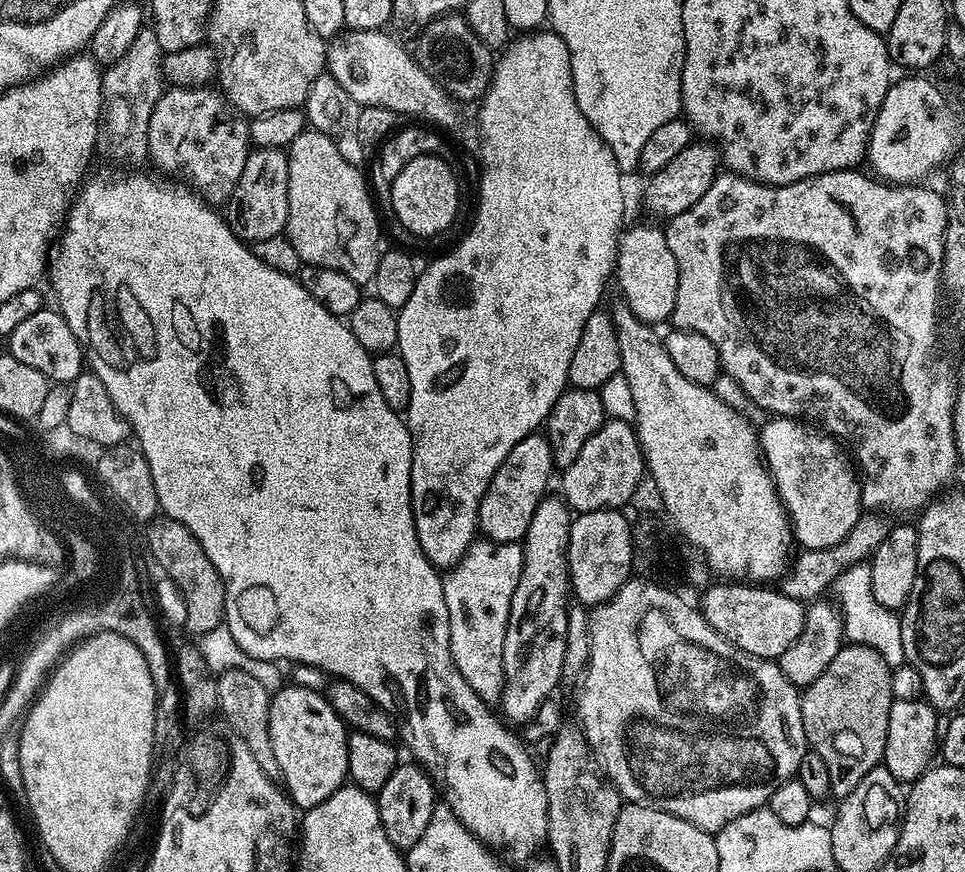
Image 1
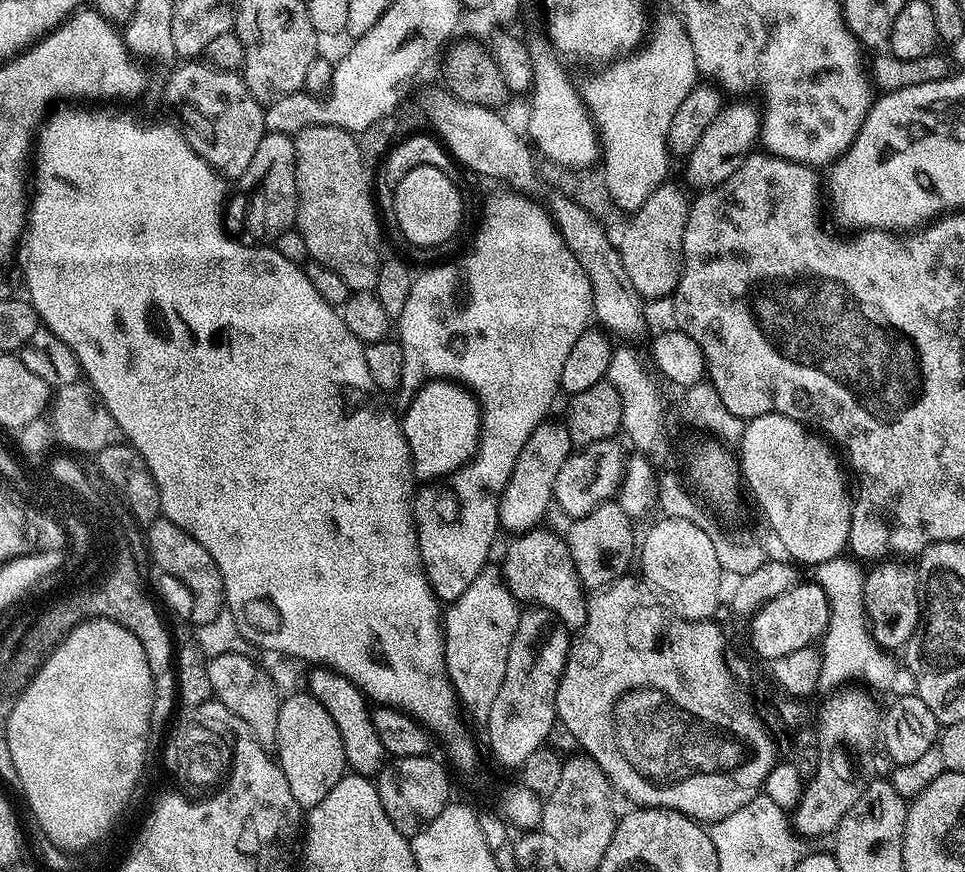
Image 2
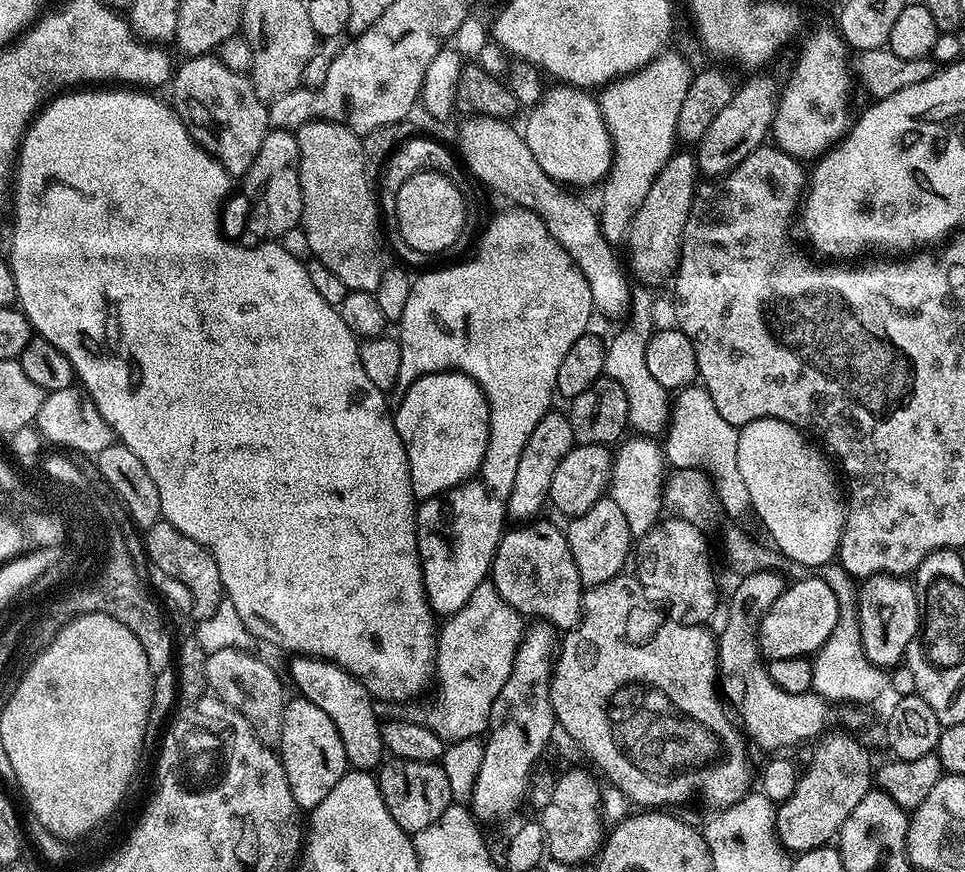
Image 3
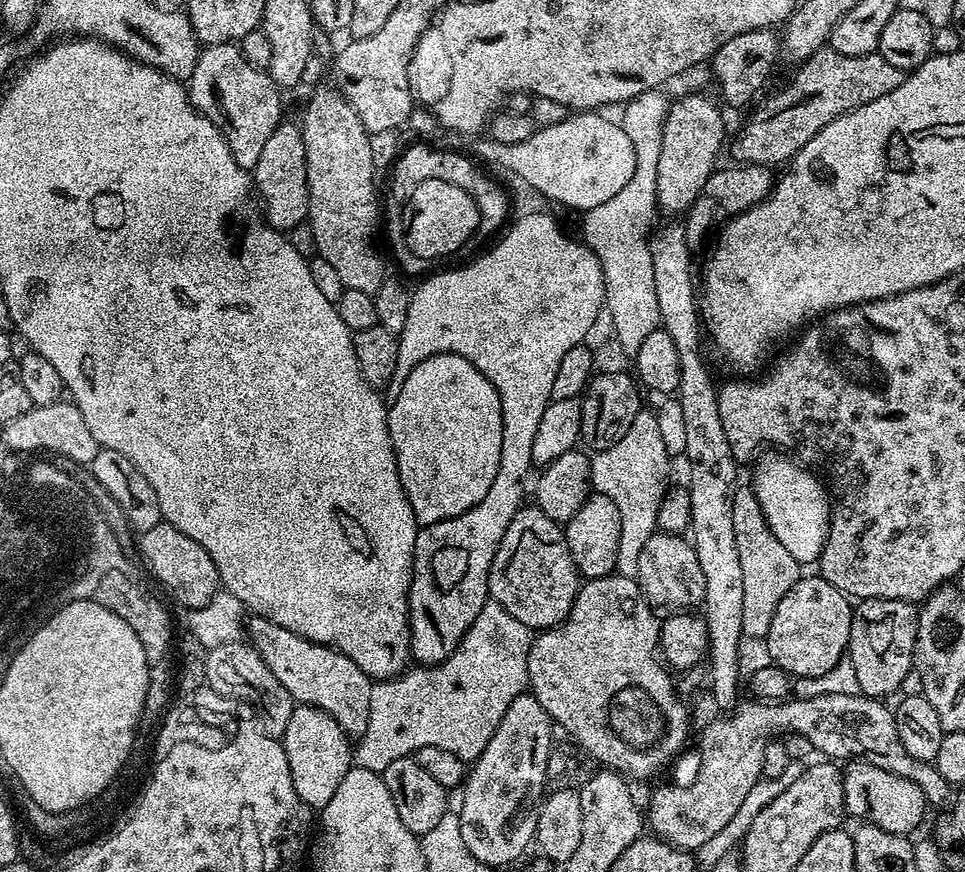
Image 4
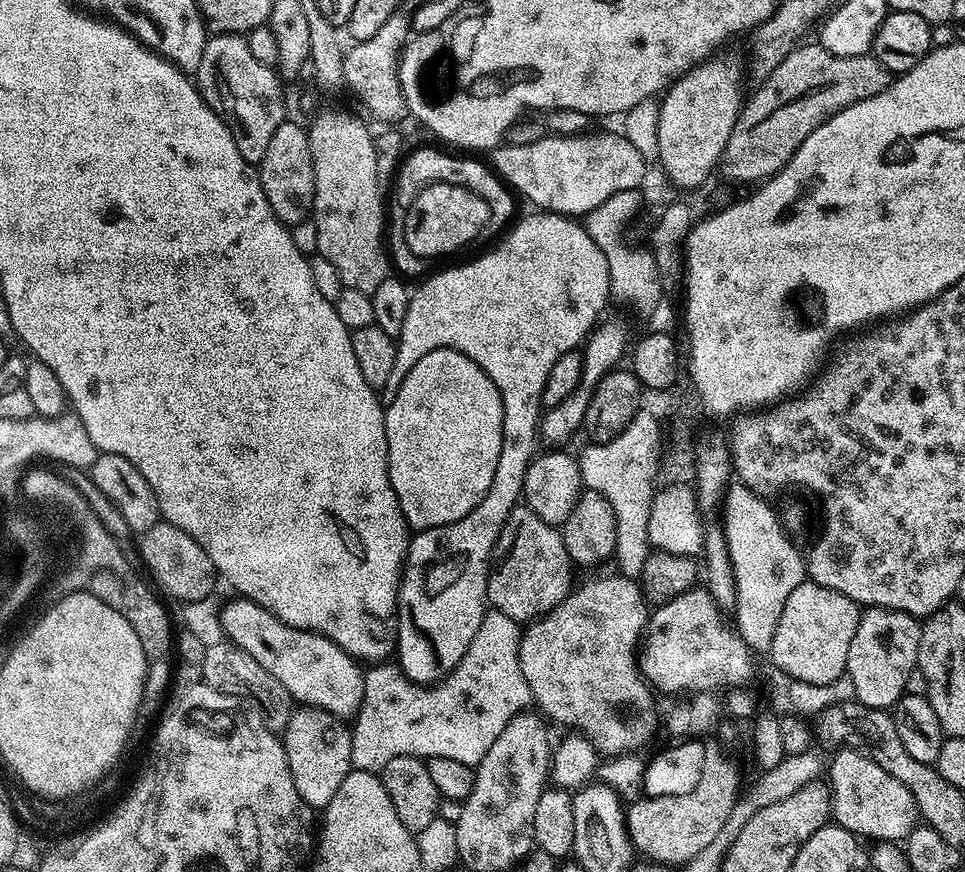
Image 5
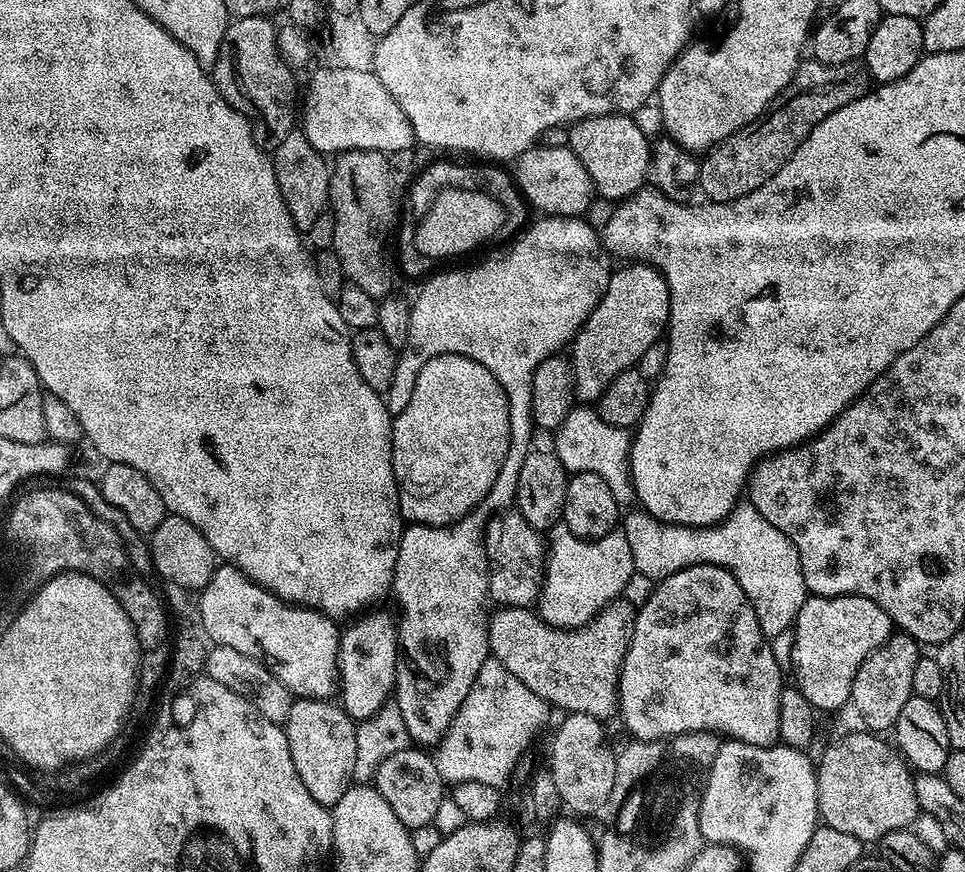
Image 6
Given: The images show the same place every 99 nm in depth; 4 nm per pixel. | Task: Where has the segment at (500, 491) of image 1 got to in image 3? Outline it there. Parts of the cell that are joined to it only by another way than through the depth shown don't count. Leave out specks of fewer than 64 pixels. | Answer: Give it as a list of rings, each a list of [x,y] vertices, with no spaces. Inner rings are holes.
[[[548,411],[542,422],[534,426],[534,434],[530,434],[530,442],[526,442],[526,450],[522,450],[522,458],[518,460],[518,475],[514,478],[514,490],[508,499],[508,514],[513,521],[528,522],[539,513],[536,511],[548,500],[550,482],[554,482],[554,470],[558,470],[558,462],[562,462],[562,458],[566,458],[576,444],[567,415],[563,411],[556,411]]]

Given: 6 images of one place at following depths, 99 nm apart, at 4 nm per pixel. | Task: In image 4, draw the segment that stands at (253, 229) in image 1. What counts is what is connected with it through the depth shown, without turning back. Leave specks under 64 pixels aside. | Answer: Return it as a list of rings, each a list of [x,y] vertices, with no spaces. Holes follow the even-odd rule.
[[[282,122],[270,134],[258,166],[254,170],[254,192],[264,203],[267,227],[290,230],[308,219],[308,175],[306,174],[306,142],[299,123]]]

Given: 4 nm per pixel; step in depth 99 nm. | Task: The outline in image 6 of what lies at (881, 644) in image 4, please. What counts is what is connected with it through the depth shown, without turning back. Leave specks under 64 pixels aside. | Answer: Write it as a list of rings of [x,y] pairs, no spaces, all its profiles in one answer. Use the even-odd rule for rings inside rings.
[[[893,634],[888,637],[888,641],[882,647],[874,649],[865,658],[852,683],[852,699],[850,701],[851,707],[856,707],[857,714],[864,719],[863,727],[865,729],[876,734],[884,734],[887,728],[888,731],[895,729],[898,714],[902,714],[902,706],[906,706],[906,702],[914,694],[912,690],[914,686],[914,666],[918,666],[921,655],[921,645],[917,644],[912,637]]]

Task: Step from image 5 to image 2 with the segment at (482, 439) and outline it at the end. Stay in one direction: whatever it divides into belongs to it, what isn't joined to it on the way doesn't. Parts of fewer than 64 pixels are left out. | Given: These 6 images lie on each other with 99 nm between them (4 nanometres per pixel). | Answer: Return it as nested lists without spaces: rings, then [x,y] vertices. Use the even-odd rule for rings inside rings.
[[[429,381],[409,401],[401,428],[411,451],[413,473],[433,480],[463,467],[475,455],[480,435],[480,410],[475,397],[453,381]]]

